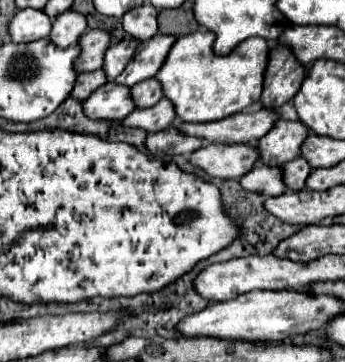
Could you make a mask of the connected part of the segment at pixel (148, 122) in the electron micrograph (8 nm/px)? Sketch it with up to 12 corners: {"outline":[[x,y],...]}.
{"outline":[[170,101],[136,109],[122,127],[146,133],[164,131],[176,119]]}

